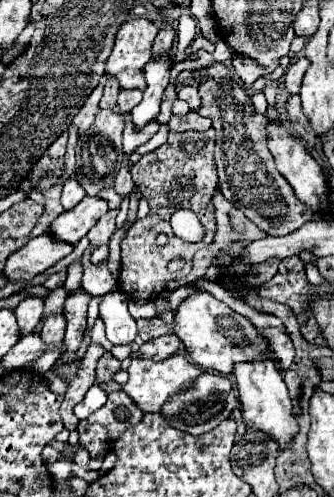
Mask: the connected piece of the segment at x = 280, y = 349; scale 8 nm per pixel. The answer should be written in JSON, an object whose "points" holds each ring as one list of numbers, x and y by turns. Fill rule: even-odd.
{"points":[[273,327,263,329,263,335,269,337,269,345,275,351,275,355,279,359,279,365,283,369,289,369,289,365,293,363,293,357,295,357,293,341,289,341,289,335,285,331,279,331,279,329,273,329]]}

